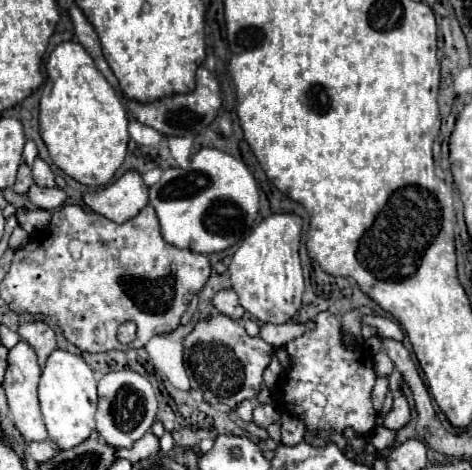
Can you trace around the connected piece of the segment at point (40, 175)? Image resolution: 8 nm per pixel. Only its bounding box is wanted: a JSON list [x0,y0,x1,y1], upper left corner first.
[31,158,55,188]

